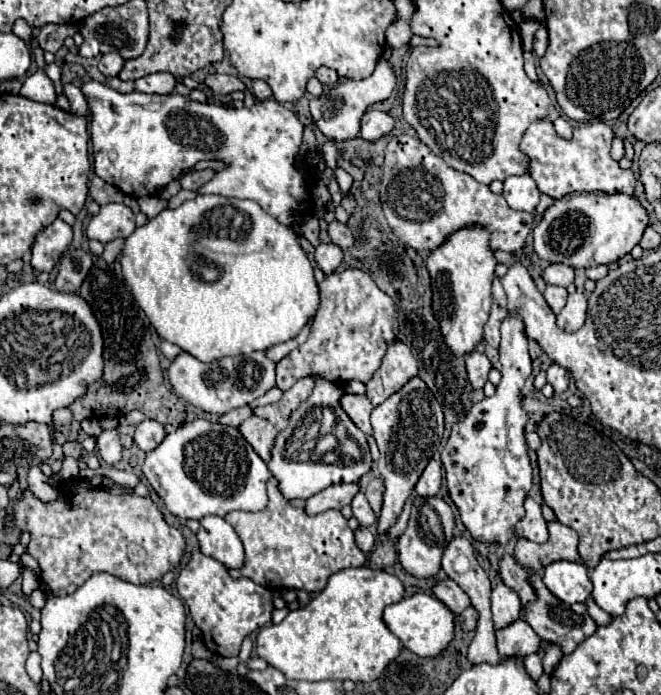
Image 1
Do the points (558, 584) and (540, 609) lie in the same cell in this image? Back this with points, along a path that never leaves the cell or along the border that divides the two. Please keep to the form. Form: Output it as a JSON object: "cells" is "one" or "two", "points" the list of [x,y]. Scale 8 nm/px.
{"cells":"two","points":[[542,577],[543,584],[559,600],[566,602],[568,605],[586,602]]}

